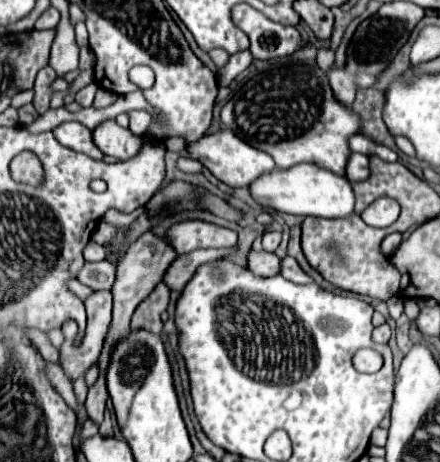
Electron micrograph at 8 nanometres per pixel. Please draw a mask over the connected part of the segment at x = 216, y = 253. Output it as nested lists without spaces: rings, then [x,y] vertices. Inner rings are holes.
[[[198,249],[186,255],[178,255],[174,259],[174,263],[168,267],[166,275],[164,275],[164,283],[172,289],[172,291],[182,291],[184,285],[192,279],[192,275],[196,273],[196,269],[206,263],[206,261],[214,261],[218,257],[226,257],[226,253],[230,253],[232,249]]]

